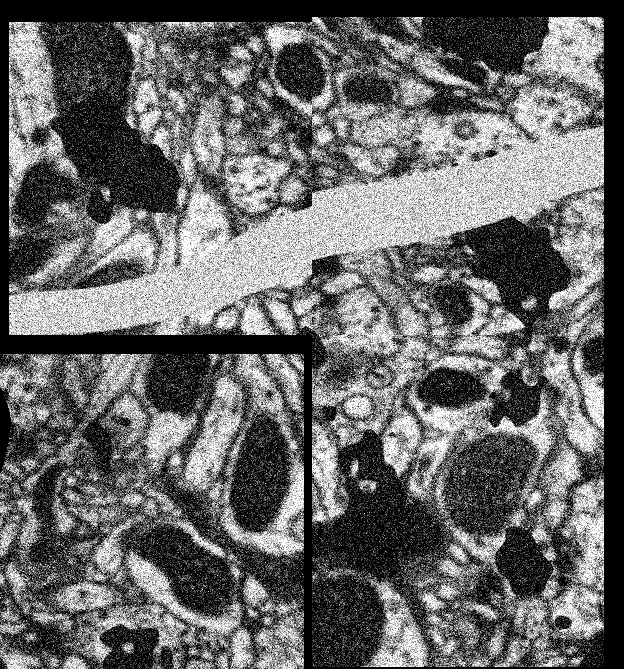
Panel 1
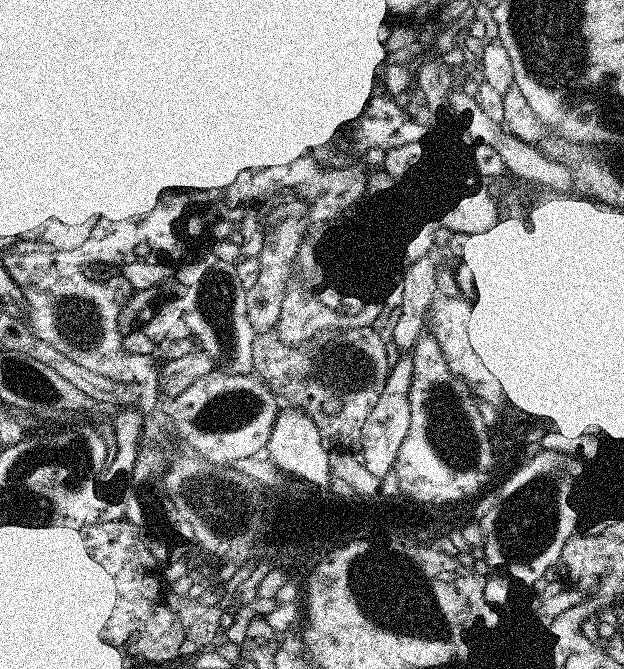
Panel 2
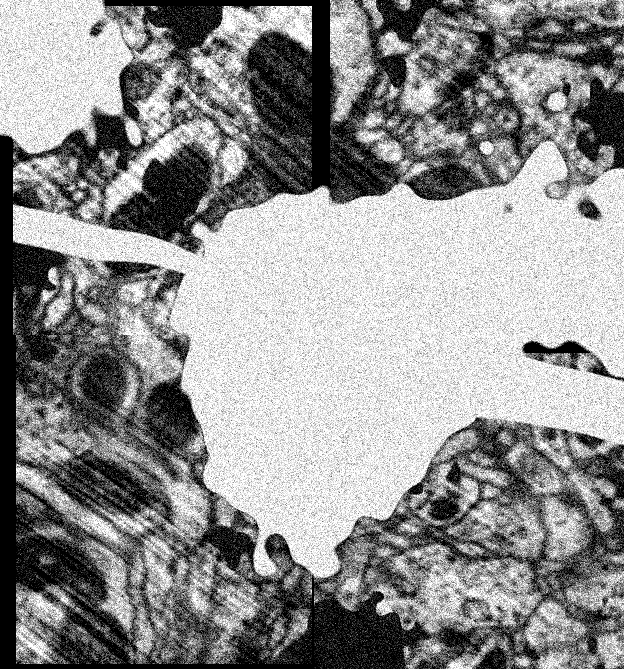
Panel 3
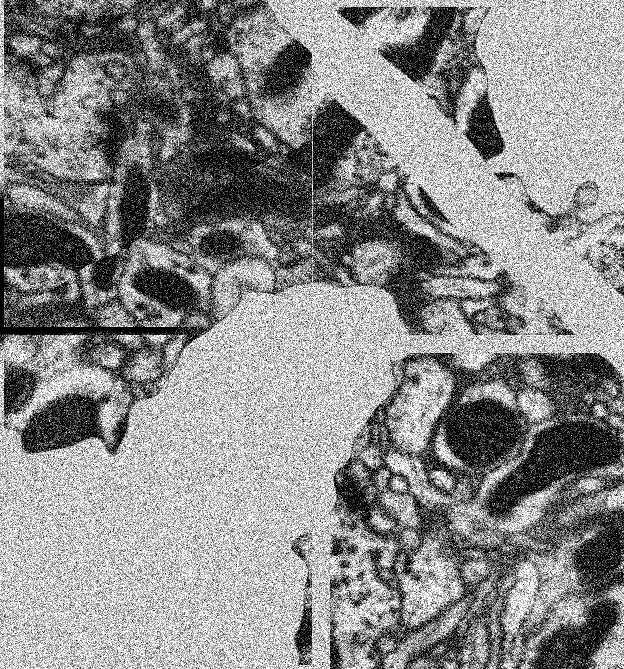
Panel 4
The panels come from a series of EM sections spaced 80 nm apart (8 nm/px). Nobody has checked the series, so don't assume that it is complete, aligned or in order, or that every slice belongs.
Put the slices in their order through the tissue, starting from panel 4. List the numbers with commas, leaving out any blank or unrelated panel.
4, 2, 1, 3

